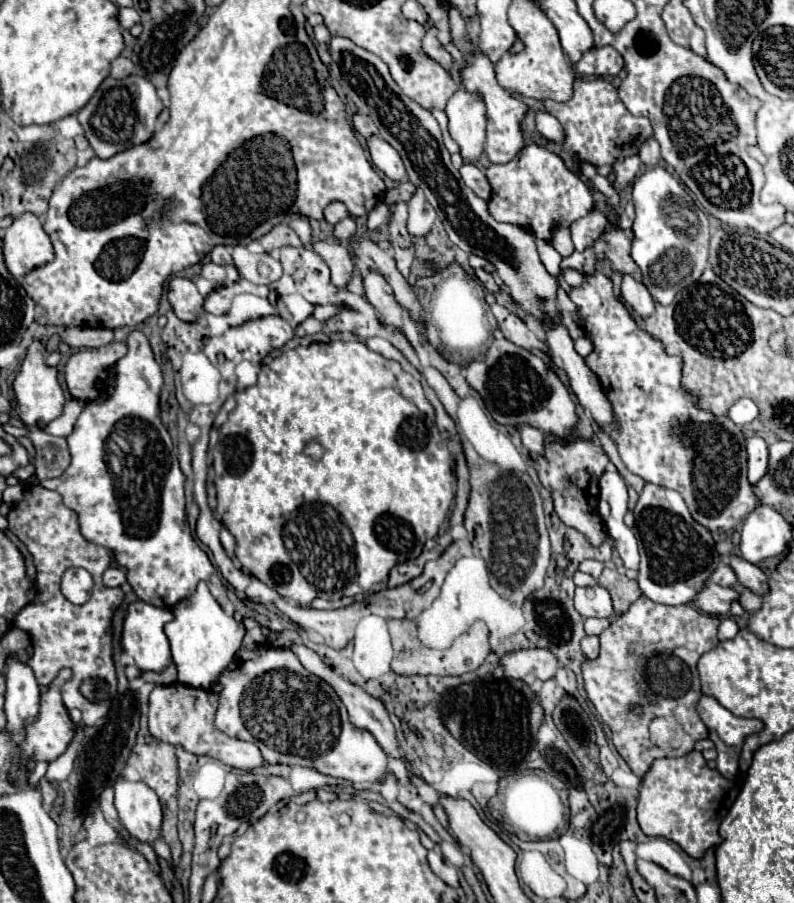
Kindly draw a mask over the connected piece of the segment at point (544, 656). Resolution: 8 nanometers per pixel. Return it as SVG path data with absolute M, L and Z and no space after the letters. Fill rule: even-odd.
M527 648L527 650L513 650L501 658L501 666L507 678L523 680L533 684L535 680L549 680L557 672L557 658L549 650L541 648Z

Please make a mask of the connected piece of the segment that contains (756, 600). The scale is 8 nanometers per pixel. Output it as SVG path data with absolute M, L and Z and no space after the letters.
M737 584L735 590L739 592L739 602L741 602L741 606L743 606L747 612L755 612L755 610L759 610L759 606L761 606L761 598L759 598L753 590L749 590L747 586L741 586L741 584Z

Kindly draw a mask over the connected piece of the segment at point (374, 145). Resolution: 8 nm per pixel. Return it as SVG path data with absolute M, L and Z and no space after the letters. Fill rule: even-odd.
M369 136L367 138L367 148L369 148L373 164L385 176L389 176L395 182L407 182L407 172L405 172L405 166L401 162L401 156L389 142L381 140L379 136Z

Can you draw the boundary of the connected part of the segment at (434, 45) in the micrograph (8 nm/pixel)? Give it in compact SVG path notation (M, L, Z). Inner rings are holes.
M431 24L429 28L427 28L427 34L425 34L425 38L423 38L423 50L433 58L433 60L437 60L443 68L451 68L451 64L453 64L453 58L451 58L451 54L441 46L441 42L437 40L437 28Z

